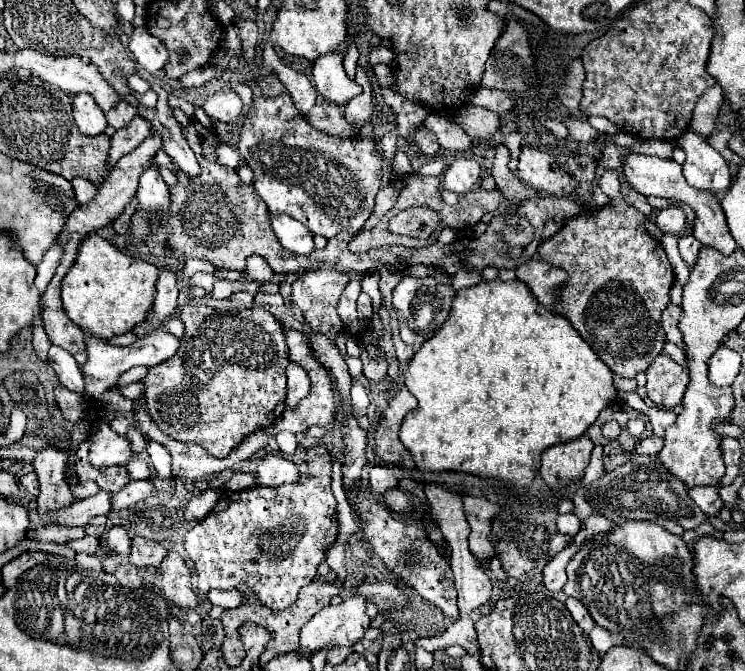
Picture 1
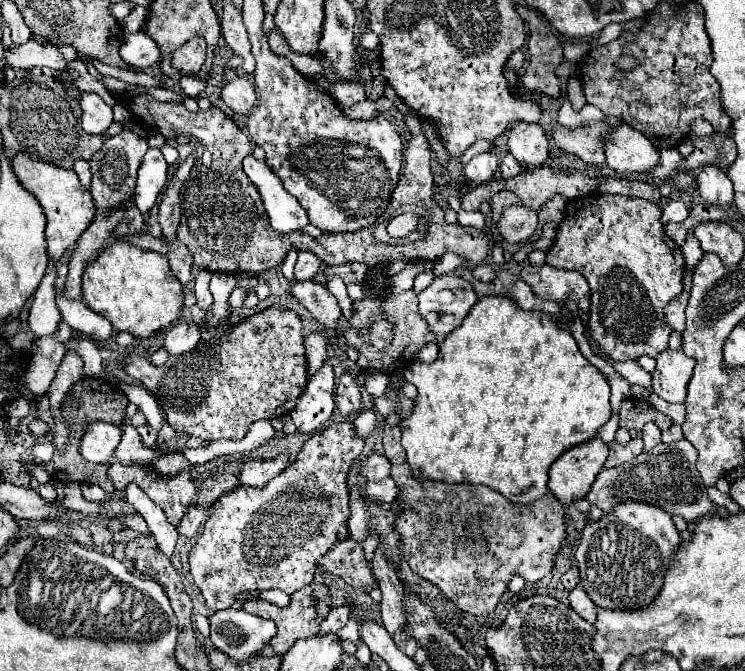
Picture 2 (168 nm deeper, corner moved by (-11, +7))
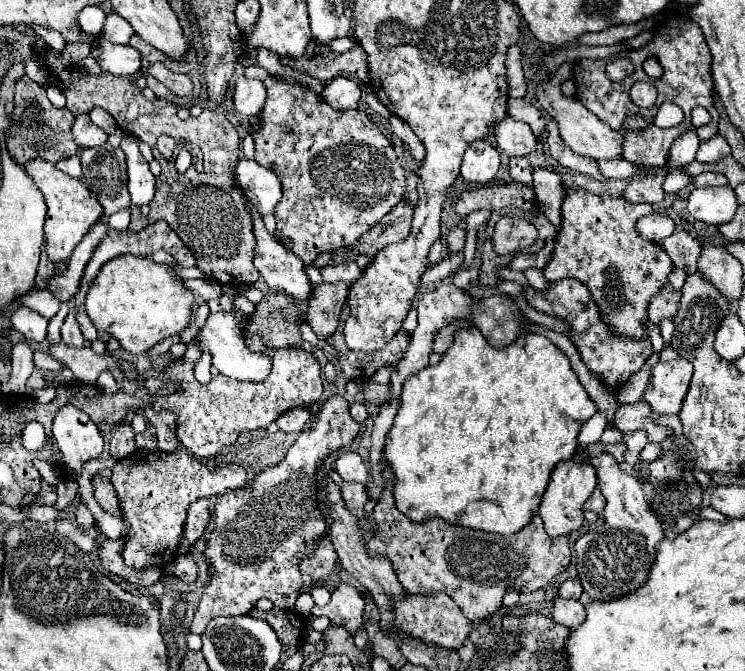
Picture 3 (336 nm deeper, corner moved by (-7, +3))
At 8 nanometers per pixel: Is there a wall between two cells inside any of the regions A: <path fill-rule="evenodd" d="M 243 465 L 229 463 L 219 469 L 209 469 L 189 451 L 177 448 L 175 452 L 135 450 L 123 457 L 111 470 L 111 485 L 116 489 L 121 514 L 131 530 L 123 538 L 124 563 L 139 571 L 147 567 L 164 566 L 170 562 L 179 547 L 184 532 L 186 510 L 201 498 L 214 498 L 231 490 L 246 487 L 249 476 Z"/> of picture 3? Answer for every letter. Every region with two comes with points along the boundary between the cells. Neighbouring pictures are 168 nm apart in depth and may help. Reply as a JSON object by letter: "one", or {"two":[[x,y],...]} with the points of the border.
{"A":"one"}

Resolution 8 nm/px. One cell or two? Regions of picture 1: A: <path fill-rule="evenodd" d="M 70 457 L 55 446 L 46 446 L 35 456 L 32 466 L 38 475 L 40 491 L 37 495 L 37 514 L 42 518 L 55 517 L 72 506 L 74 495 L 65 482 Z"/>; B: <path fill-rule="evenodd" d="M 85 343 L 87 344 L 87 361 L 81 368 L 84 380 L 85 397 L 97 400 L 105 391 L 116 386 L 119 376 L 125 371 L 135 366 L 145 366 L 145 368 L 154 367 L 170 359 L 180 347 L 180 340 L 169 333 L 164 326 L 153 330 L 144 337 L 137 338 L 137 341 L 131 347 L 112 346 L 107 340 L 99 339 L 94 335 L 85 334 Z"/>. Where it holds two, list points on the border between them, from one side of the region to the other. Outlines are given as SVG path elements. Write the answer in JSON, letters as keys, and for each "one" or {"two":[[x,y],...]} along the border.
{"A":"one","B":"one"}

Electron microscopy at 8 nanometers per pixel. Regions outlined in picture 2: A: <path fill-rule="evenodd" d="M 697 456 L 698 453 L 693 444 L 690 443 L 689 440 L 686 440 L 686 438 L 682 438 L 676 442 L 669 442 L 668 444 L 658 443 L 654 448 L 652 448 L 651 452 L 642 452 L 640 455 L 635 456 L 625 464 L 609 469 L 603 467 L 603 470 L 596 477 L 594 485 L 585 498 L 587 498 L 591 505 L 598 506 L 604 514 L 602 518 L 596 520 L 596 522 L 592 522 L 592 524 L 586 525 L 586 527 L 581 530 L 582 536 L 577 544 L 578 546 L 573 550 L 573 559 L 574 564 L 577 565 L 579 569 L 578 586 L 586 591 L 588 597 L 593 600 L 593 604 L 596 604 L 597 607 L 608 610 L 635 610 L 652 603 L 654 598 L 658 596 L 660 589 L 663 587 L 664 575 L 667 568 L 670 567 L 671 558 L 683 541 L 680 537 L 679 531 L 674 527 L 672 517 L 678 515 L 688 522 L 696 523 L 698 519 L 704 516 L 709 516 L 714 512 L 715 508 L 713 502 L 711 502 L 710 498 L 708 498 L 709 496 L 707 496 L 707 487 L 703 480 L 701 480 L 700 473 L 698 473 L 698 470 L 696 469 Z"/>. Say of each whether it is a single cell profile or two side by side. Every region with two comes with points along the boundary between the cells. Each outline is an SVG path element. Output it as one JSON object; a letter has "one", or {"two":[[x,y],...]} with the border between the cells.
{"A":{"two":[[604,513],[609,511],[619,501],[635,499],[657,505],[671,517]]}}

